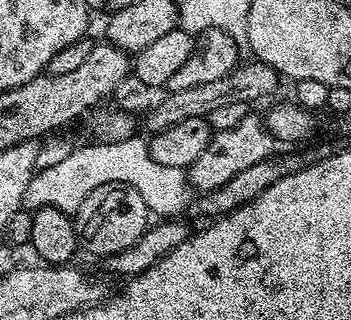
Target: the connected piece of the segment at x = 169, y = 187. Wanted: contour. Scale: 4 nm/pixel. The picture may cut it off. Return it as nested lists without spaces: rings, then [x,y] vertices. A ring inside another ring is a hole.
[[[134,135],[123,139],[119,143],[103,143],[97,141],[93,145],[85,145],[74,148],[71,155],[67,159],[61,160],[55,167],[47,167],[40,171],[34,172],[31,183],[25,192],[25,205],[30,210],[42,209],[43,207],[55,207],[59,211],[73,215],[76,214],[77,208],[83,203],[83,199],[87,199],[87,195],[91,195],[91,191],[95,191],[95,187],[103,187],[104,185],[130,185],[135,187],[135,191],[139,191],[139,195],[143,195],[143,203],[147,203],[150,214],[156,215],[161,219],[176,218],[183,209],[188,210],[191,205],[191,186],[184,169],[176,169],[175,167],[163,167],[163,163],[155,163],[155,159],[151,159],[151,151],[148,144],[144,140],[140,141],[140,136]]]

